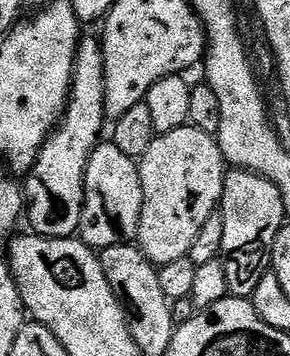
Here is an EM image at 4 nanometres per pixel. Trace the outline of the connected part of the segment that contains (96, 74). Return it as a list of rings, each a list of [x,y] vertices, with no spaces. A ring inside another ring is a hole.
[[[81,39],[72,75],[72,92],[68,96],[68,108],[64,111],[64,119],[44,143],[36,159],[36,164],[31,172],[27,173],[26,183],[23,185],[26,197],[26,224],[28,220],[29,226],[32,227],[29,229],[35,235],[50,238],[72,238],[79,233],[82,206],[84,205],[84,175],[86,166],[90,162],[90,154],[94,154],[94,150],[102,143],[103,136],[100,135],[104,132],[104,124],[106,125],[105,102],[106,78],[104,77],[104,50],[101,41],[99,39]]]

